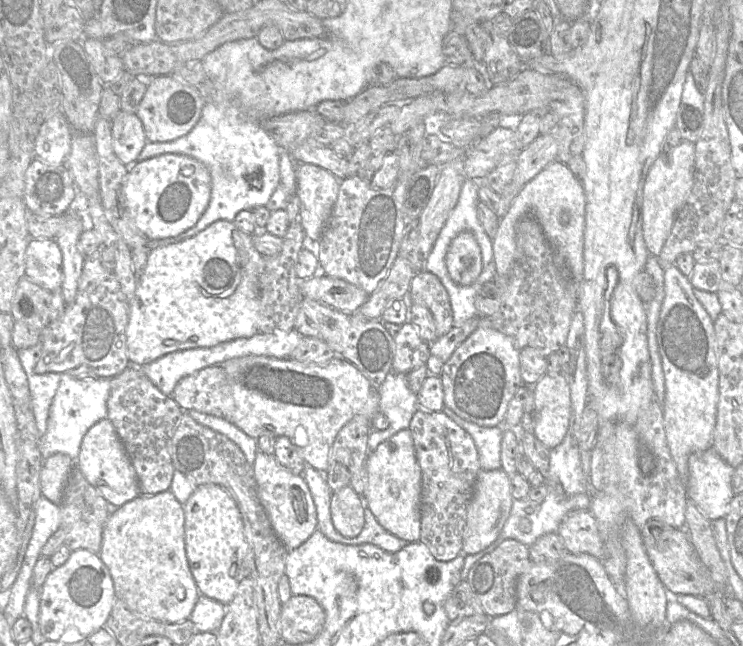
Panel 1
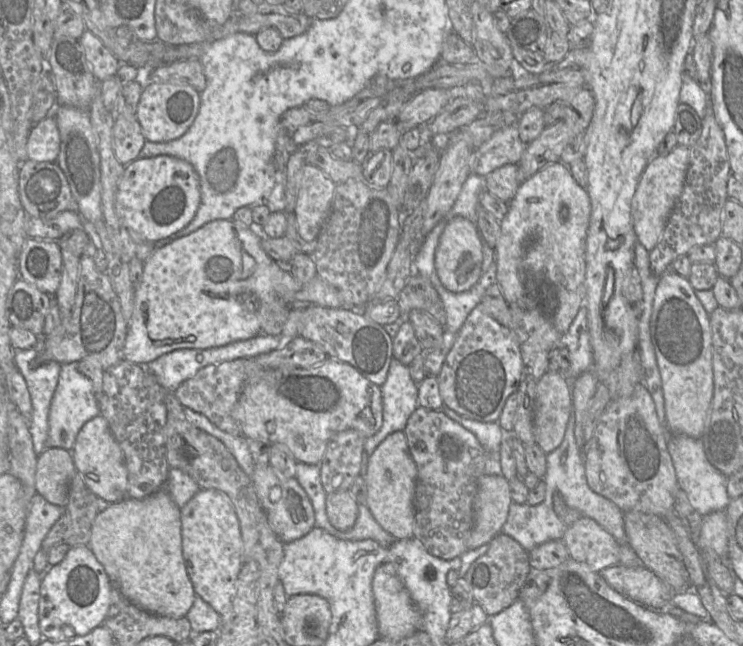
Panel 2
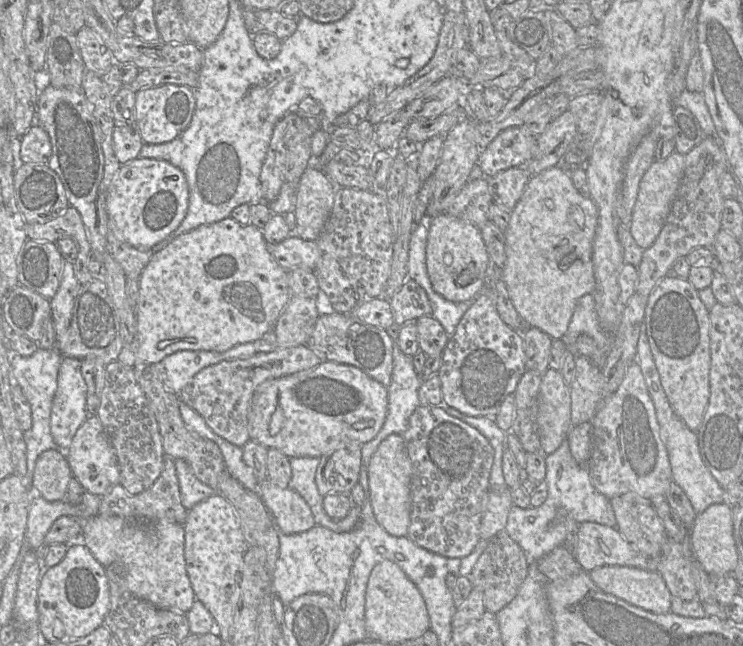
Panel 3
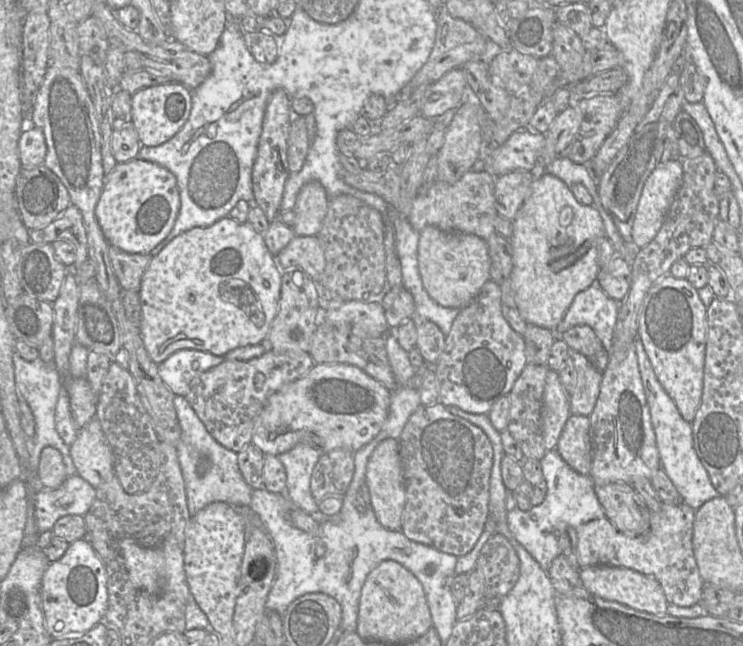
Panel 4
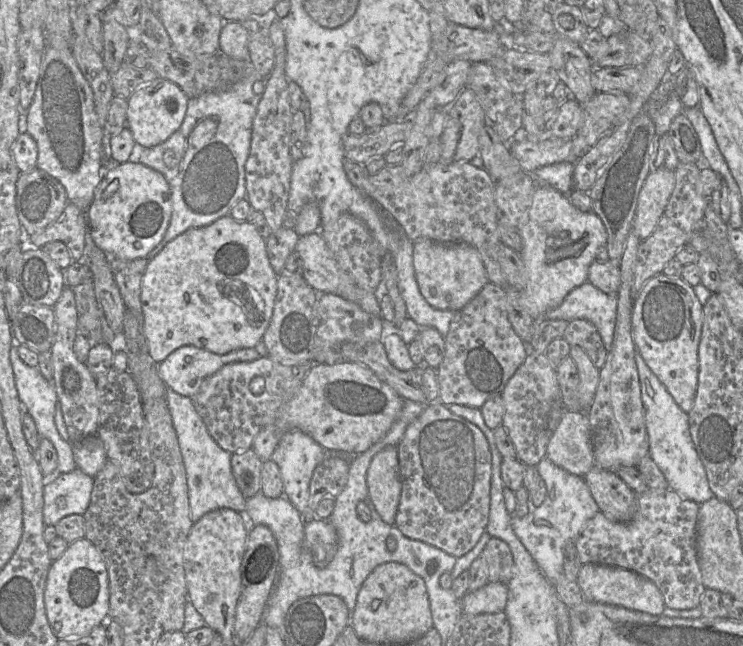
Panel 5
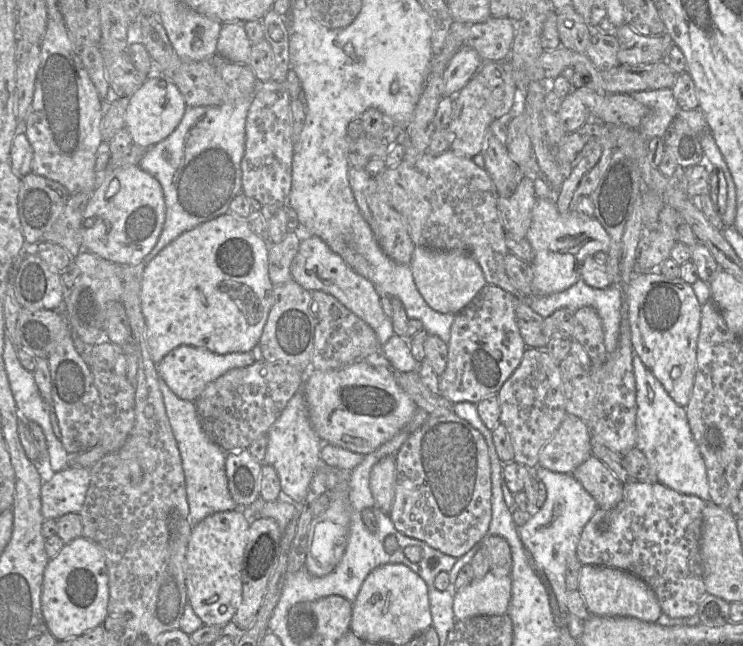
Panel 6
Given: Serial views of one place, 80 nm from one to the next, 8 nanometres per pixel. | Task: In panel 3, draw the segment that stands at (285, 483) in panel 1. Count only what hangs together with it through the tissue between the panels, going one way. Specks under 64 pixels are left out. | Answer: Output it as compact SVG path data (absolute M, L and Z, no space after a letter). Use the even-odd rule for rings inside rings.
M265 479L259 483L258 494L280 533L297 534L316 525L307 502L290 487L281 488Z

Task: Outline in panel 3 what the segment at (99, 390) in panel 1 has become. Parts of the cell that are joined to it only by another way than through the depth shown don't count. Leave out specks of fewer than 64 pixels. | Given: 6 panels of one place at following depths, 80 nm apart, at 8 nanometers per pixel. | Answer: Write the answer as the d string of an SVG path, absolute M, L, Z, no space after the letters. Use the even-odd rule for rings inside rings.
M64 357L50 417L50 430L55 443L61 448L69 448L87 418L87 385L81 372L81 360Z

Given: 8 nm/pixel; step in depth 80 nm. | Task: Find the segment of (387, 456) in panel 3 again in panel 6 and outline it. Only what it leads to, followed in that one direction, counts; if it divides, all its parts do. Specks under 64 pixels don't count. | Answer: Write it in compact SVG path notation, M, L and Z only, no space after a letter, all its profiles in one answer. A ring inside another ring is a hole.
M386 456L379 460L370 473L370 490L375 506L389 515L395 498L396 458Z

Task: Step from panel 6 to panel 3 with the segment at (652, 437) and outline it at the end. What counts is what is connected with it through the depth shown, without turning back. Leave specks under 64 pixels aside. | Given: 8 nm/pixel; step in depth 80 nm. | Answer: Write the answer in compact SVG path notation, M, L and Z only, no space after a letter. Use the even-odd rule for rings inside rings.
M644 323L640 328L636 351L636 363L638 363L640 367L648 393L654 404L661 438L667 449L674 482L685 492L697 515L701 514L712 504L725 503L726 490L720 486L709 469L705 466L699 451L696 433L689 429L675 414L666 397L660 382L658 370L653 360Z

